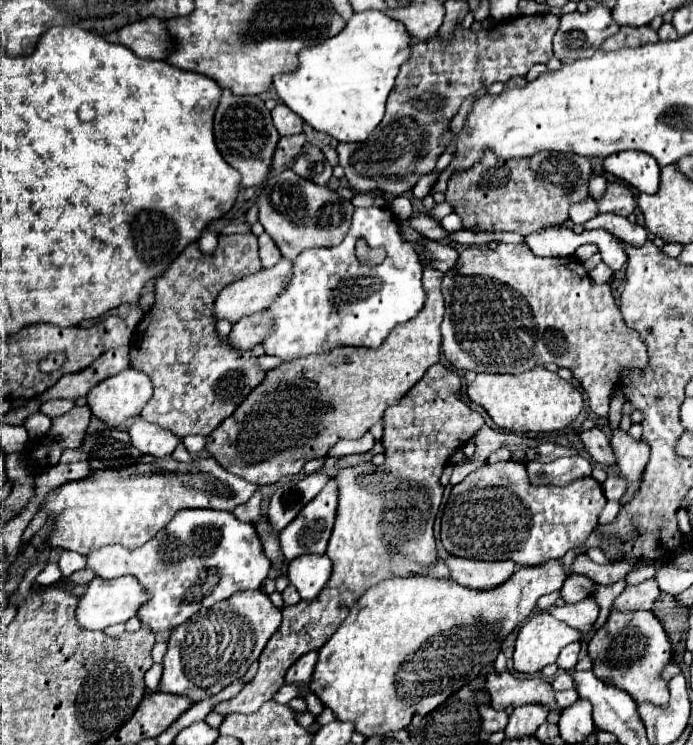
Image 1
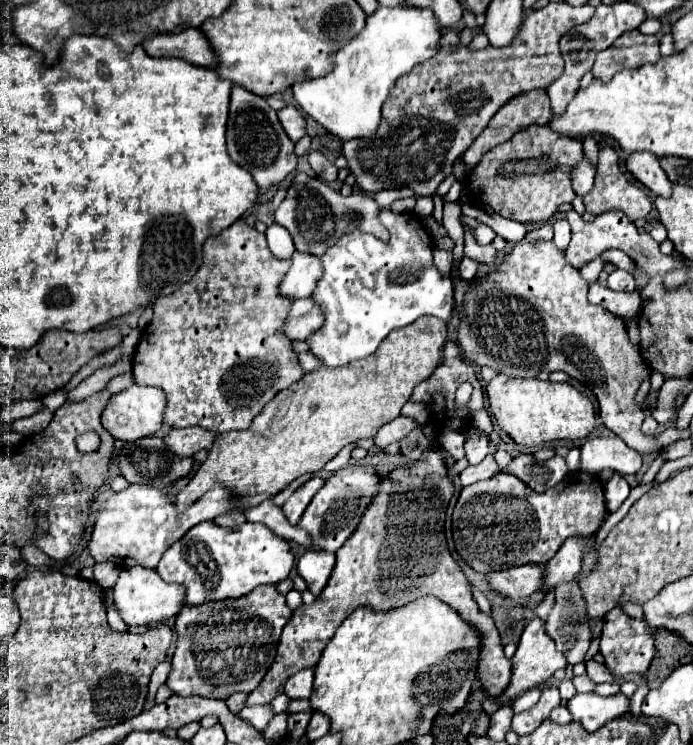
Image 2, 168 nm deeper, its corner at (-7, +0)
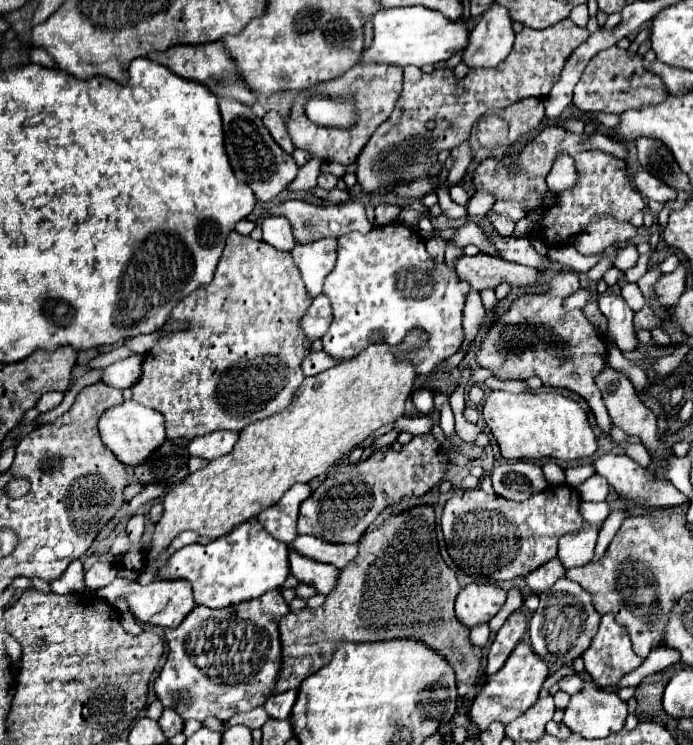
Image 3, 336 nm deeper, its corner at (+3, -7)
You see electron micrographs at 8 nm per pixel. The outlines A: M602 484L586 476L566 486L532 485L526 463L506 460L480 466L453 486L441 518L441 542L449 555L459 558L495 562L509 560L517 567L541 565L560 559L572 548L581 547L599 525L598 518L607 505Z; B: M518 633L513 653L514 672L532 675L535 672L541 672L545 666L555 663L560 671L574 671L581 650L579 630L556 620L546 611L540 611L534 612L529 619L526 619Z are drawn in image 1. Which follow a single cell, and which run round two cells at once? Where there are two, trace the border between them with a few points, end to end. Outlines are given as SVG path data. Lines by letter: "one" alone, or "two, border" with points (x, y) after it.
A: one
B: two, border (579, 641), (569, 643), (558, 654), (556, 662)

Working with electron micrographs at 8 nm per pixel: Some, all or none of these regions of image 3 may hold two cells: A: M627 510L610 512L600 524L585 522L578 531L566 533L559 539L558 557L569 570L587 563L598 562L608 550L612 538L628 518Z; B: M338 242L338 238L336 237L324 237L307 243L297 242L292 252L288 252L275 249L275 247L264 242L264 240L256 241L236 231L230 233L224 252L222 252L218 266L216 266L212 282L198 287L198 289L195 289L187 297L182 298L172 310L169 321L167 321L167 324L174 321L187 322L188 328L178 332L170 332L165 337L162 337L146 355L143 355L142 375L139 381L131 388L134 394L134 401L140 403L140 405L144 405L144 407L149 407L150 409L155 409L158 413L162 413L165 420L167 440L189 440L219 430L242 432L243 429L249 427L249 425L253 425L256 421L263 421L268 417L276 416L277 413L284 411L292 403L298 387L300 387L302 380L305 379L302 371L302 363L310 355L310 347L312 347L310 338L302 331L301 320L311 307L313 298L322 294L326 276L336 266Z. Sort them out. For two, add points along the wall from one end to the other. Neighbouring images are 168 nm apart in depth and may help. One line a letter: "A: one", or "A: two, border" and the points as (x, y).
A: two, border (603, 522), (597, 535), (591, 561)
B: two, border (291, 252), (291, 257), (299, 270), (305, 290), (312, 298)

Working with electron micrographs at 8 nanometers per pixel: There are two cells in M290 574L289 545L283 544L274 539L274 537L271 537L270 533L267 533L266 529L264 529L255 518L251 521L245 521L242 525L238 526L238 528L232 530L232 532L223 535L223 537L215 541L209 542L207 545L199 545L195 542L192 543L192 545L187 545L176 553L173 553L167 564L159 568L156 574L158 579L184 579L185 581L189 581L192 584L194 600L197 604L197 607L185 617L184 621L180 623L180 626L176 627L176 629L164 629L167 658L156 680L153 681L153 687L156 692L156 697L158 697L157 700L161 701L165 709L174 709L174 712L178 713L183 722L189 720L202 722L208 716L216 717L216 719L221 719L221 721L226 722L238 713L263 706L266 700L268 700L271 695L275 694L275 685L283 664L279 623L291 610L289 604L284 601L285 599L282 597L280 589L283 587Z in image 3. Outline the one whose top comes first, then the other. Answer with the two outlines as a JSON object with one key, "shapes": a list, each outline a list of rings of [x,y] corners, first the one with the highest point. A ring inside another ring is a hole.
{"shapes":[[[[254,518],[207,545],[194,542],[173,553],[156,577],[189,581],[197,605],[223,609],[259,598],[271,589],[281,589],[290,574],[289,545],[271,537]]],[[[271,589],[259,598],[223,609],[197,605],[176,629],[165,628],[167,658],[154,683],[157,700],[165,709],[174,709],[183,722],[203,721],[208,716],[229,721],[238,713],[261,707],[271,695],[282,669],[283,655],[279,623],[290,613],[280,589]]]]}

